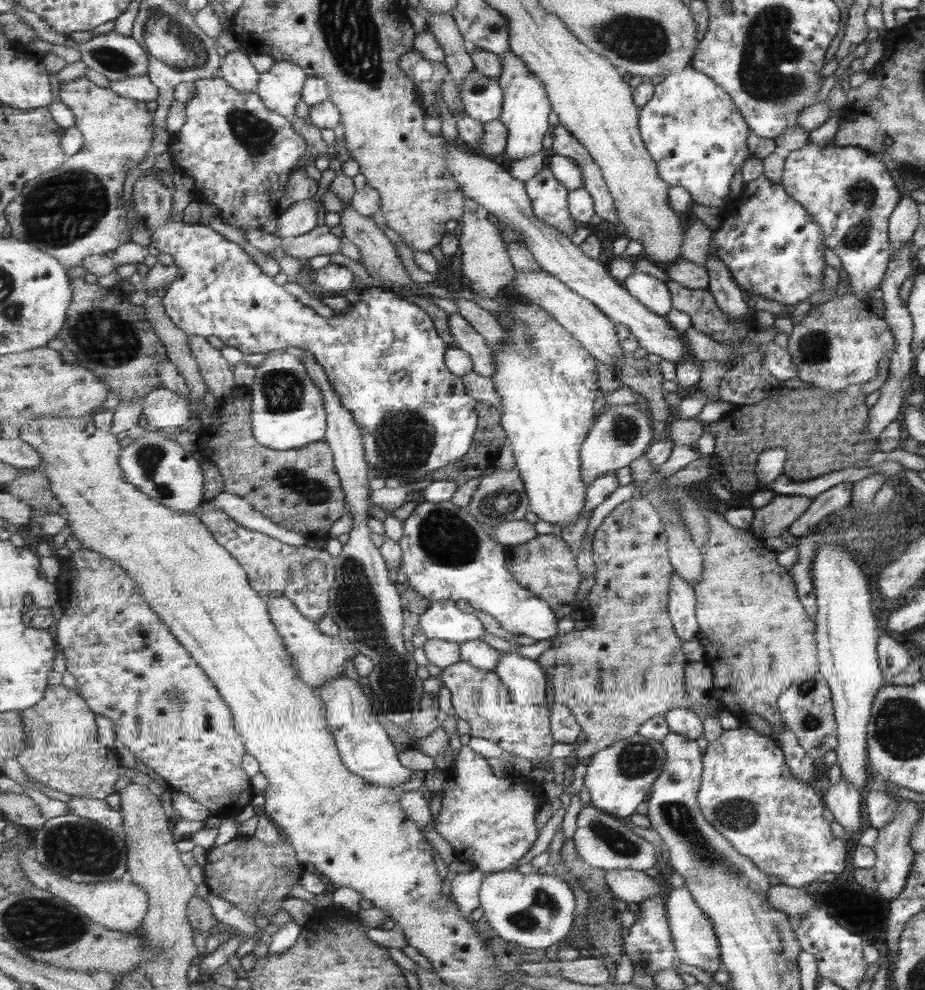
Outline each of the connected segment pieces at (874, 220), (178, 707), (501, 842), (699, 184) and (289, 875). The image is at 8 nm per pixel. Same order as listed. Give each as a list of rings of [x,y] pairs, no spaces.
[[[807,140],[805,146],[790,150],[784,160],[781,182],[787,187],[787,194],[802,203],[824,234],[824,244],[837,255],[842,268],[847,274],[850,292],[865,301],[864,294],[876,290],[882,282],[891,250],[889,239],[889,218],[898,204],[900,194],[887,174],[885,165],[874,155],[859,147],[815,146]]]
[[[83,544],[69,557],[58,560],[61,571],[56,583],[63,615],[58,619],[56,625],[56,644],[65,653],[68,672],[76,679],[79,694],[86,699],[91,710],[94,710],[97,715],[106,716],[114,722],[114,729],[121,745],[128,748],[142,764],[159,774],[168,783],[169,789],[188,794],[196,802],[204,804],[211,812],[211,819],[215,821],[226,820],[231,816],[237,818],[251,804],[251,799],[255,793],[251,783],[249,783],[249,775],[243,768],[244,754],[247,753],[245,741],[235,728],[235,719],[231,707],[225,702],[215,683],[207,676],[206,671],[199,666],[199,663],[191,656],[190,651],[183,646],[183,643],[175,638],[170,626],[167,626],[167,623],[164,623],[162,618],[154,612],[147,599],[142,595],[142,588],[139,583],[136,583],[130,572],[117,564],[117,561],[99,554],[96,550],[86,548]]]
[[[469,745],[461,747],[454,763],[447,771],[446,783],[441,791],[442,810],[433,822],[435,830],[461,857],[468,857],[475,868],[483,873],[499,873],[517,867],[519,860],[527,856],[527,852],[535,846],[539,838],[539,830],[535,826],[535,819],[540,810],[539,798],[535,804],[535,794],[527,790],[525,784],[513,782],[509,776],[495,776],[487,758],[475,752]]]
[[[689,66],[670,74],[663,82],[656,85],[653,98],[640,110],[640,128],[646,147],[658,166],[659,176],[669,186],[681,186],[689,192],[692,203],[701,206],[727,208],[729,200],[721,206],[721,200],[727,194],[729,182],[737,168],[741,168],[751,157],[748,149],[748,125],[742,113],[734,105],[733,99],[711,77],[703,71]]]
[[[256,835],[244,837],[239,836],[235,838],[235,840],[231,840],[229,844],[223,844],[223,846],[217,846],[217,848],[211,849],[207,851],[207,866],[205,866],[205,877],[207,878],[207,882],[205,883],[209,887],[209,891],[215,893],[216,895],[219,895],[221,898],[224,898],[225,900],[228,900],[229,902],[232,902],[239,910],[242,910],[246,917],[249,920],[252,920],[253,922],[258,922],[258,916],[262,914],[265,918],[268,918],[270,921],[270,928],[273,929],[273,924],[271,924],[272,918],[283,908],[283,902],[285,900],[289,900],[291,898],[291,890],[293,890],[293,886],[295,884],[300,884],[301,880],[303,880],[303,872],[305,870],[305,866],[300,861],[300,858],[298,857],[297,851],[294,850],[294,847],[288,843],[285,842],[279,842],[279,844],[265,844],[265,842],[261,842]]]

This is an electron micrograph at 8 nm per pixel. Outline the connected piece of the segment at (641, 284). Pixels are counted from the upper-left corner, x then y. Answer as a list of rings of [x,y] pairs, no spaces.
[[[635,271],[623,285],[655,314],[667,318],[671,312],[671,293],[666,281],[657,279],[647,273]]]

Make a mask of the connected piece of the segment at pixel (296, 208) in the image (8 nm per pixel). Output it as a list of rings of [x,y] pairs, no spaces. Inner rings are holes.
[[[311,199],[293,203],[282,213],[280,228],[277,234],[281,238],[298,237],[318,227],[319,206],[322,202]]]

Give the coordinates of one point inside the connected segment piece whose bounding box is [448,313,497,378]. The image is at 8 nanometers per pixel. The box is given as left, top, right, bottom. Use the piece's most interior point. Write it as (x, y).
(467, 338)

